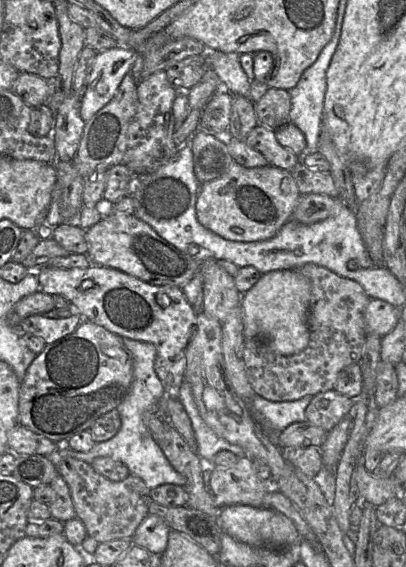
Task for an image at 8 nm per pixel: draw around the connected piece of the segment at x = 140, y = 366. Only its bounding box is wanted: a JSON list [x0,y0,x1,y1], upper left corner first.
[45,337,186,490]

